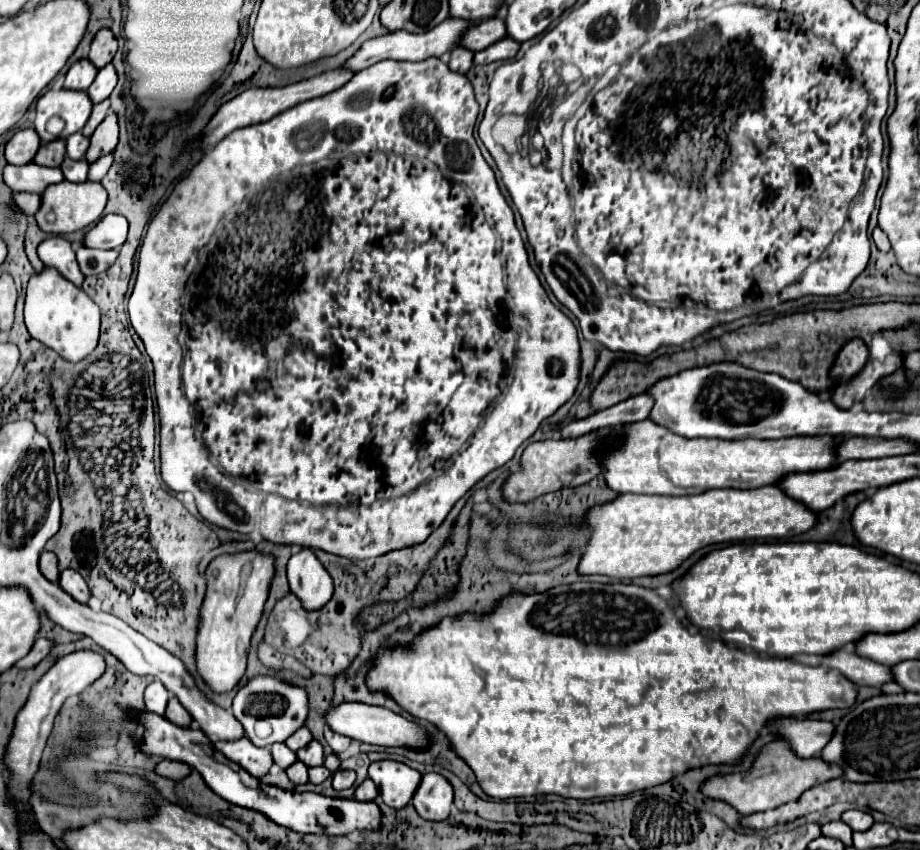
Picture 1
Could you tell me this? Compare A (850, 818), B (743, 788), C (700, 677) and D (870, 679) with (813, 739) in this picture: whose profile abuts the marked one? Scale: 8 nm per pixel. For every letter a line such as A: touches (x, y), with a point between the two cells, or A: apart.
A: apart
B: touches (795, 752)
C: touches (785, 718)
D: apart

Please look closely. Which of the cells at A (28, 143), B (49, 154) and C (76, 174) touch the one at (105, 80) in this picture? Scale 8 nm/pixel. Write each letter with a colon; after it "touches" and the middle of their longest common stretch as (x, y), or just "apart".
A: apart
B: apart
C: apart

